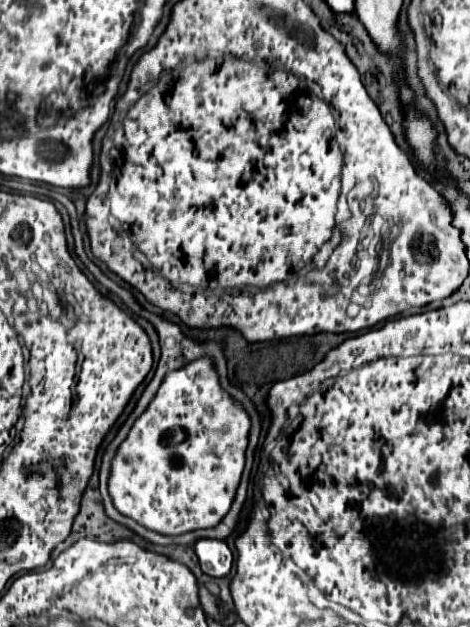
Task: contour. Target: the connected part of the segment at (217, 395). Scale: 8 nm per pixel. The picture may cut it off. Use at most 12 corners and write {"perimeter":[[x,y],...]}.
{"perimeter":[[210,358],[168,372],[114,456],[118,512],[216,526],[248,414]]}

